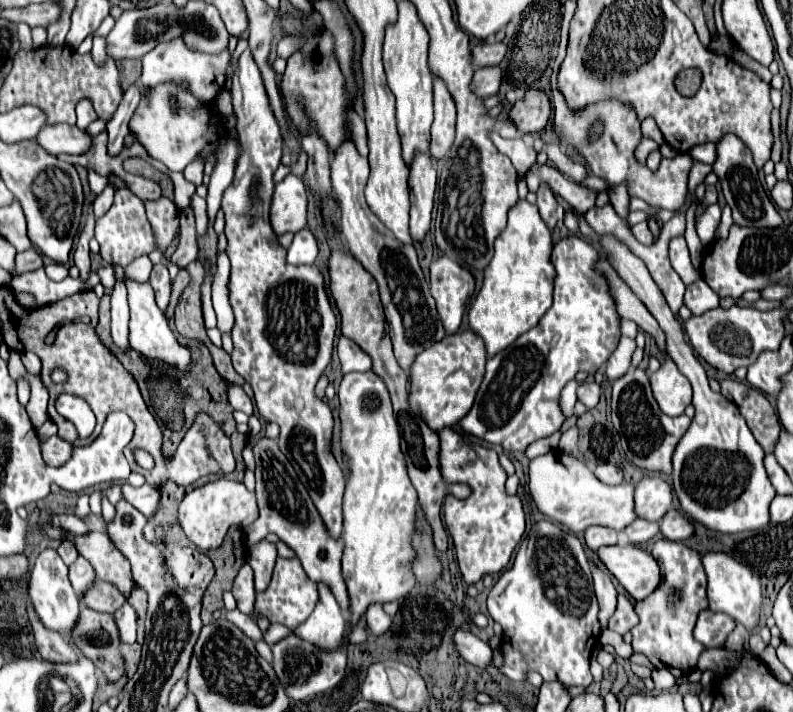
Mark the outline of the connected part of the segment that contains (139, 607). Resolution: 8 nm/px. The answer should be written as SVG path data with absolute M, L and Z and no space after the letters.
M136 587L136 589L130 593L128 603L136 609L136 615L138 615L138 619L142 621L144 615L146 615L146 591L140 589L140 587Z

